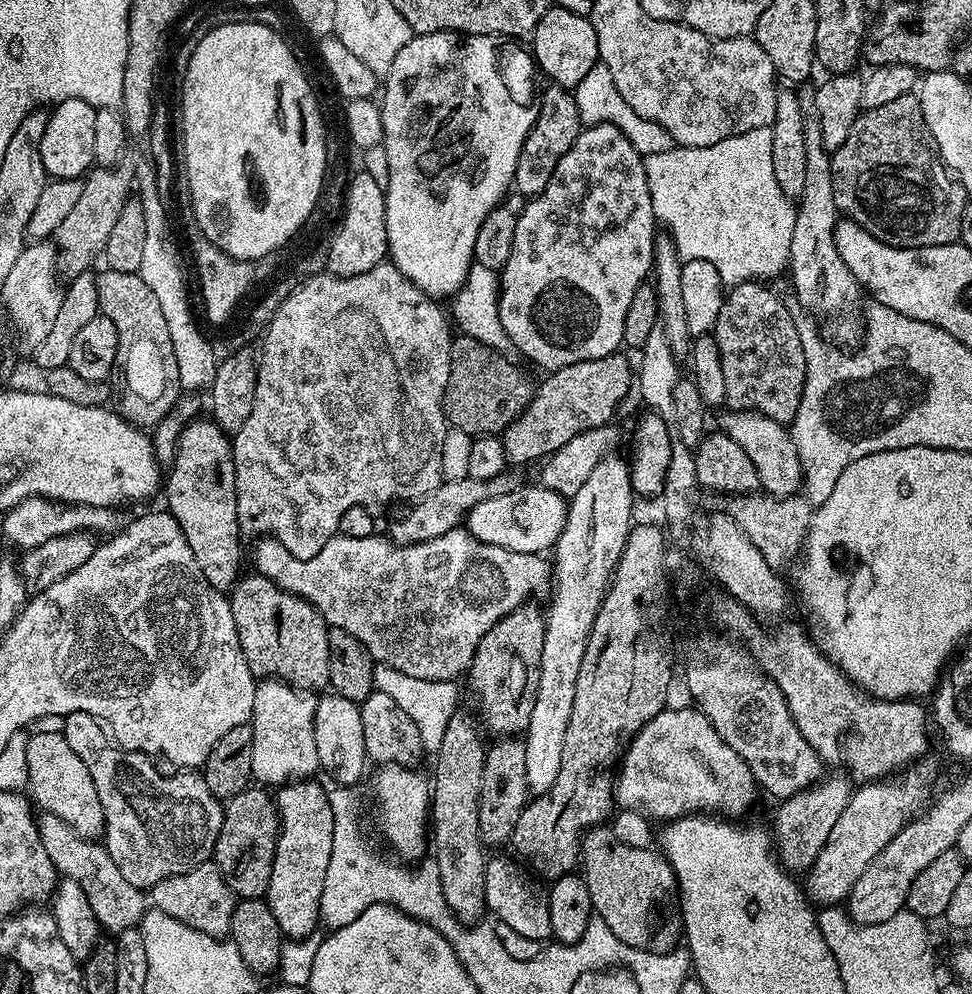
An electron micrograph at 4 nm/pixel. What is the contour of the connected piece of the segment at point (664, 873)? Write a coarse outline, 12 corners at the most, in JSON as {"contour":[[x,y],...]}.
{"contour":[[590,828],[580,864],[595,915],[626,946],[682,940],[659,851]]}

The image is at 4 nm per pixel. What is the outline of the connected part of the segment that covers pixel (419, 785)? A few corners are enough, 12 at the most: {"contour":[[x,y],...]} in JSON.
{"contour":[[412,766],[376,772],[376,824],[404,862],[430,848],[432,786]]}

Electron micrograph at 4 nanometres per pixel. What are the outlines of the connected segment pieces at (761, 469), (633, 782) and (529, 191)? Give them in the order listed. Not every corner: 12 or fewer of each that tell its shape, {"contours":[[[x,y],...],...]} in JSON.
{"contours":[[[725,411],[719,427],[754,462],[771,496],[801,491],[791,431],[757,412]],[[699,708],[627,741],[615,803],[744,818],[750,766]],[[567,88],[543,89],[512,179],[524,198],[546,190],[582,121]]]}

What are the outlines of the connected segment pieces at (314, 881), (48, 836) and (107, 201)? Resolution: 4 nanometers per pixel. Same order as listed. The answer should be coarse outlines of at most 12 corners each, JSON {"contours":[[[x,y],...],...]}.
{"contours":[[[329,789],[274,792],[280,813],[266,899],[292,942],[321,923],[334,846]],[[41,811],[42,846],[78,882],[101,929],[137,927],[143,891],[103,843]],[[124,166],[93,167],[54,237],[68,282],[93,267],[134,188]]]}

